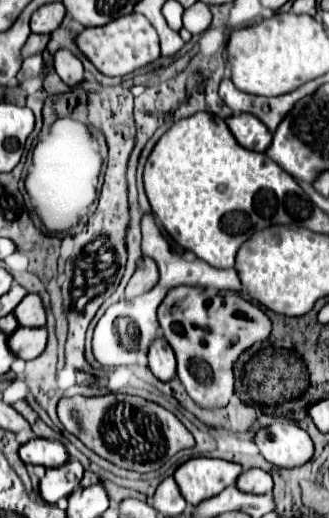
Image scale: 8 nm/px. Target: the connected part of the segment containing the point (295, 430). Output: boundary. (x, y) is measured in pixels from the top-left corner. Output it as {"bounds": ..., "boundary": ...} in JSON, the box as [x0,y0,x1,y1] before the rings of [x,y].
{"bounds":[255,417,313,467],"boundary":[[[276,417],[275,420],[271,427],[259,431],[255,437],[261,455],[277,467],[301,467],[313,457],[311,437],[297,422],[287,417]]]}

